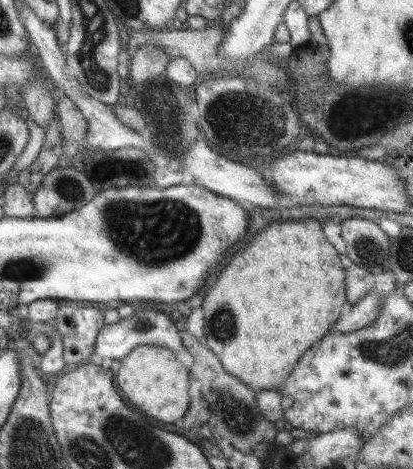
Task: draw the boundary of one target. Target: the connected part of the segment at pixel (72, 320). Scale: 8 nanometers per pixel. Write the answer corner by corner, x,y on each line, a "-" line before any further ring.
62,302
51,321
63,340
62,358
66,364
88,364
98,331
104,325
102,314
84,304

